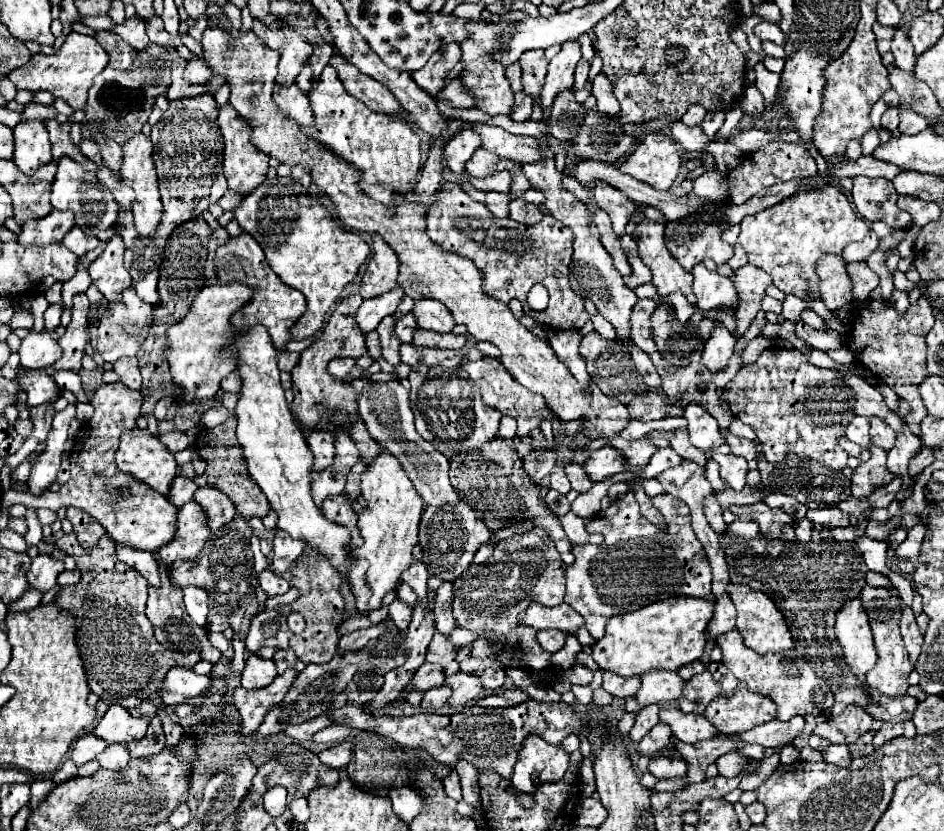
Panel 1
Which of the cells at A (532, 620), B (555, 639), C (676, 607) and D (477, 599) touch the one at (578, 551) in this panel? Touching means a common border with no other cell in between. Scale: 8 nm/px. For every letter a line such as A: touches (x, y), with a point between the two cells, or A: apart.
A: touches (575, 611)
B: apart
C: touches (653, 603)
D: touches (565, 584)

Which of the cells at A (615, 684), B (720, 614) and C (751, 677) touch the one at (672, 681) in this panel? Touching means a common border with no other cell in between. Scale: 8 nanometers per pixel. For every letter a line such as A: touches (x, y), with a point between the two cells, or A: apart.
A: touches (639, 687)
B: apart
C: apart

